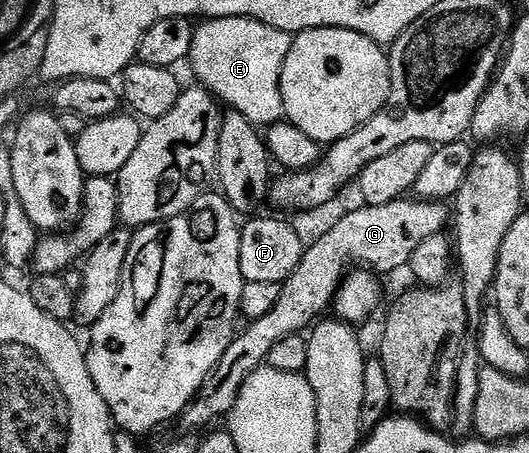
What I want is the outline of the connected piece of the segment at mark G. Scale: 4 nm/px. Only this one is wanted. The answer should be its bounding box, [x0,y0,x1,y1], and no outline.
[181,198,449,428]

